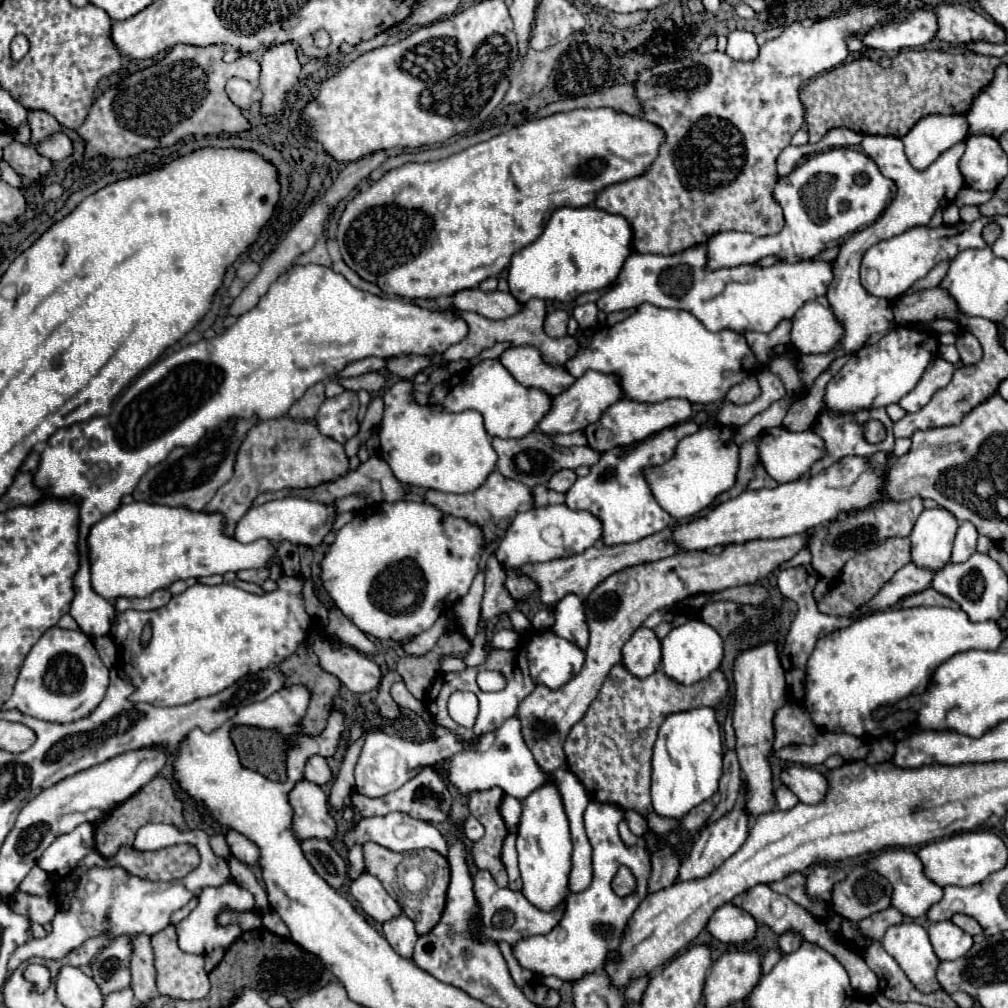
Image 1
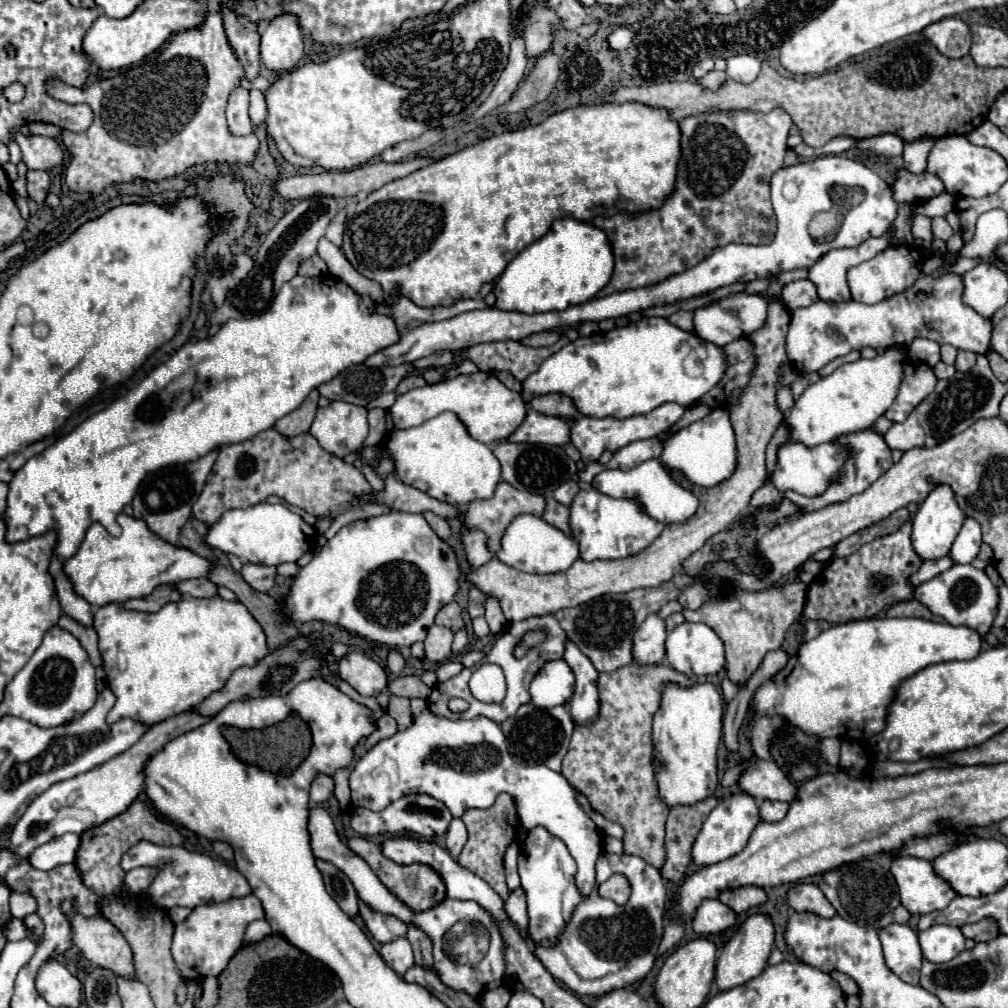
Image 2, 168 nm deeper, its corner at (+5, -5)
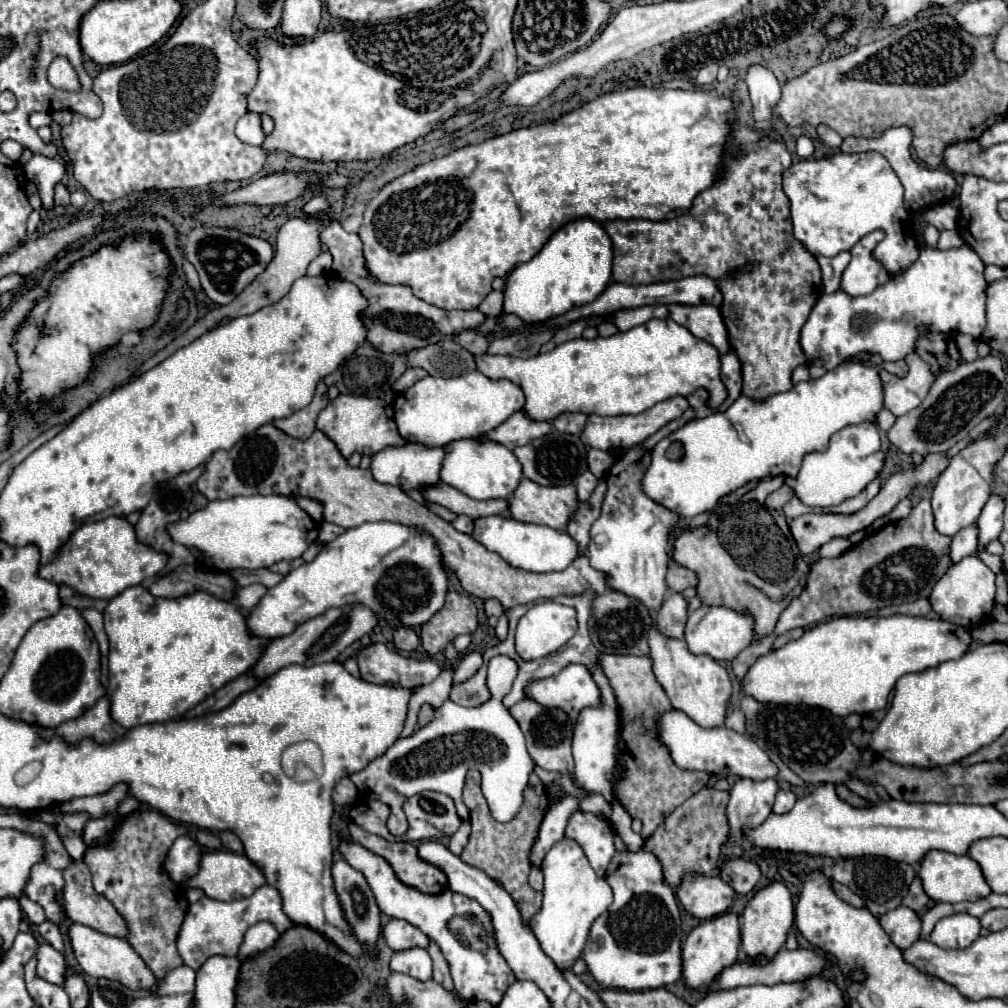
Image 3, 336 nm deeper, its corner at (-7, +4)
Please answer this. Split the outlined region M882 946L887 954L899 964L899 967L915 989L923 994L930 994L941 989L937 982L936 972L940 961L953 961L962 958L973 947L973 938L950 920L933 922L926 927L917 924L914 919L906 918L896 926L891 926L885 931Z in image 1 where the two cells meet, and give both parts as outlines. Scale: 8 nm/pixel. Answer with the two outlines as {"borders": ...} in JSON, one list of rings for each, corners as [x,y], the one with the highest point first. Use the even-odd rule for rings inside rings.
{"borders":[[[[906,918],[901,924],[891,926],[885,931],[882,946],[885,948],[887,954],[891,955],[895,962],[899,964],[899,967],[905,972],[911,984],[913,984],[915,989],[919,990],[919,992],[930,994],[931,992],[937,992],[937,990],[941,989],[936,977],[940,960],[933,950],[929,933],[927,932],[927,926],[923,927],[921,924],[917,924],[914,919]]],[[[950,920],[933,922],[927,925],[929,939],[940,961],[953,961],[962,958],[973,947],[973,938]]]]}

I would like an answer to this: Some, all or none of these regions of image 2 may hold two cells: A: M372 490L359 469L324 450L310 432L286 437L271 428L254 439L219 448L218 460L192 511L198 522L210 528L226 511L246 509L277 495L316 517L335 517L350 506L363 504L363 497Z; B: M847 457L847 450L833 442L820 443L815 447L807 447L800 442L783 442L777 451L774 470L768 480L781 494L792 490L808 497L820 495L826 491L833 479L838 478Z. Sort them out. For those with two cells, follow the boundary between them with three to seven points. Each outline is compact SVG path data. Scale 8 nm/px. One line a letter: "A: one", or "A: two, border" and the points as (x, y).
A: one
B: one

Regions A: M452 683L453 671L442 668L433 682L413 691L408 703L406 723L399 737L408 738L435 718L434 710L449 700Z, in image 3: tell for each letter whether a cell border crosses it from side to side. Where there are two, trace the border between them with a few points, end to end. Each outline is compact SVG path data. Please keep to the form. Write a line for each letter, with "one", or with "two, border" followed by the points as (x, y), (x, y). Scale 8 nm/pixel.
A: two, border (434, 709), (428, 703), (425, 703), (420, 708), (414, 727), (415, 730)

